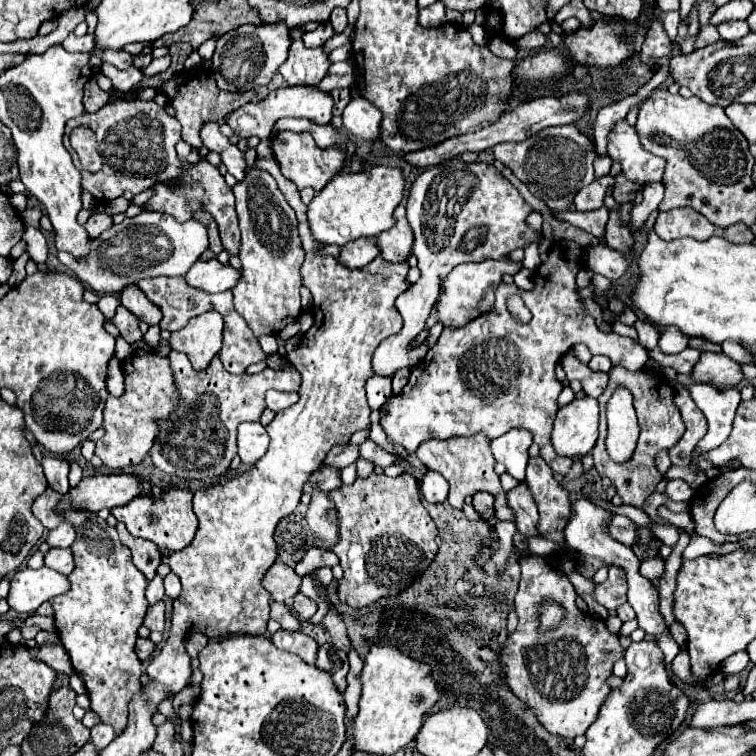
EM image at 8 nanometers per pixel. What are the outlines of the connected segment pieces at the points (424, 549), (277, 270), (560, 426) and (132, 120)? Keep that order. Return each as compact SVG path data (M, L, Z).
M372 473L366 479L356 479L352 485L343 485L328 492L328 497L340 515L340 541L332 549L340 557L340 565L344 569L344 579L340 581L340 601L348 603L350 607L368 607L380 597L400 593L410 583L414 583L424 573L424 569L428 569L438 551L438 529L420 503L418 483L412 475L402 473L400 477L392 479L384 473Z
M256 167L246 171L246 179L236 183L236 211L242 231L240 261L242 279L232 289L234 307L246 319L248 327L262 335L274 335L300 317L300 267L304 261L304 249L298 237L298 221L292 207L286 203L274 177Z
M584 397L560 407L552 429L552 447L560 457L584 457L598 439L598 401Z
M120 101L104 105L96 113L84 113L66 123L66 137L78 125L90 127L98 139L98 153L102 155L102 169L98 173L82 173L82 187L98 201L114 201L130 191L138 195L156 183L182 177L182 163L176 157L176 143L180 141L180 123L154 101Z

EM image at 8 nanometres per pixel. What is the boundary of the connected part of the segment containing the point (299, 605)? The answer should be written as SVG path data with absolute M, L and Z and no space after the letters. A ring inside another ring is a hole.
M298 591L298 593L294 595L292 609L294 609L294 613L298 613L300 619L312 619L312 615L318 611L318 605L316 605L310 597L306 597L306 595L302 595L302 593Z

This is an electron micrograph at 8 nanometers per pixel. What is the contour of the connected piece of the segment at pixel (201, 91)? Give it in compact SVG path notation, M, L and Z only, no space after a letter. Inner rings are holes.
M196 71L196 73L182 73L176 75L174 79L170 79L168 83L164 83L158 93L164 93L170 101L170 105L176 109L176 119L180 121L181 137L190 145L201 148L203 146L200 137L200 130L204 123L208 121L220 121L220 117L228 117L230 111L240 109L242 105L250 103L254 97L254 91L244 91L244 93L228 93L228 91L220 91L216 87L214 75L210 71Z

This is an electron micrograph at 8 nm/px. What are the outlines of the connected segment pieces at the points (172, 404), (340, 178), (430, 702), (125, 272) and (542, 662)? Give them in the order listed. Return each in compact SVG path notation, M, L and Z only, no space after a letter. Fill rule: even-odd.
M152 351L142 357L132 355L122 363L122 369L126 379L126 391L122 397L106 399L102 425L104 435L96 443L96 455L110 469L140 465L158 435L156 419L166 419L178 407L178 393L174 387L170 361L166 357L158 357Z
M374 165L362 173L338 173L308 205L308 223L312 235L324 245L346 245L338 261L350 269L368 265L380 255L376 245L378 233L394 227L394 209L404 197L404 177L396 167ZM362 237L362 239L358 239ZM358 239L358 241L354 241ZM350 241L350 243L348 243Z
M372 645L360 681L360 711L352 721L352 735L348 735L348 739L356 741L356 751L384 755L396 753L416 737L424 715L440 701L440 691L432 679L430 665L412 659L394 647Z
M144 211L136 217L126 217L120 225L112 225L100 237L90 241L90 255L76 261L70 253L58 253L58 261L72 269L78 279L98 295L114 295L124 287L138 283L144 277L176 277L188 269L208 249L206 227L196 221L176 221L168 213Z
M536 555L520 559L520 567L522 579L514 597L514 609L520 621L500 653L504 681L550 733L574 739L584 735L596 719L600 705L610 693L606 677L612 675L612 665L624 655L624 649L618 643L618 635L612 635L602 619L576 607L576 591L562 571ZM544 601L554 601L564 607L560 625L546 633L538 629L538 613Z

